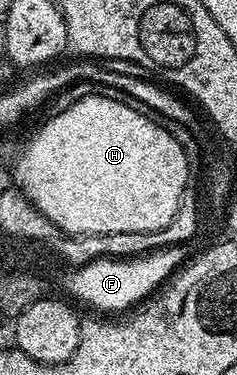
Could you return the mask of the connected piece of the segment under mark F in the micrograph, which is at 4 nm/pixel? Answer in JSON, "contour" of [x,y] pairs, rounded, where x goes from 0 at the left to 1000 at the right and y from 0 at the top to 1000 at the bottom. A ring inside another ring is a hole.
{"contour":[[[764,648],[751,656],[696,656],[684,664],[641,667],[637,675],[578,688],[422,688],[409,696],[367,701],[367,707],[287,717],[287,728],[257,747],[257,763],[291,787],[376,816],[418,824],[409,827],[418,832],[443,837],[527,832],[574,819],[586,808],[624,797],[654,776],[667,776],[684,765],[684,757],[709,749],[797,693],[802,683],[806,675],[793,653]]]}

